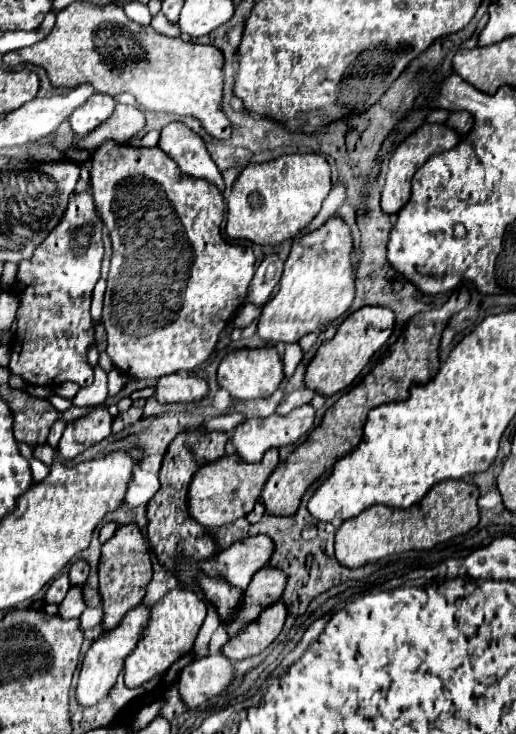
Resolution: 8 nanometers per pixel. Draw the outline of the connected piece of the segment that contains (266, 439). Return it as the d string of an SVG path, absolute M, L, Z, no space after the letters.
M305 404L305 406L289 412L287 416L271 414L267 418L247 418L243 424L239 424L235 428L235 434L231 438L233 450L239 456L239 460L243 460L243 462L259 462L269 448L281 448L287 444L295 444L301 436L311 432L313 416L315 416L315 410L309 404Z

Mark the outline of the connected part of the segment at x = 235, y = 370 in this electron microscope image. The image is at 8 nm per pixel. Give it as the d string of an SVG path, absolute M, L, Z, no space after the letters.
M271 344L263 346L263 348L233 350L221 360L219 370L217 370L219 386L227 388L231 392L231 396L235 396L239 400L253 400L253 398L271 396L277 390L281 380L283 380L281 356L277 354L275 348L271 348Z

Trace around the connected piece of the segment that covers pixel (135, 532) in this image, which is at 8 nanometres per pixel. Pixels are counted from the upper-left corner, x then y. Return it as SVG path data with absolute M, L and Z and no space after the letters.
M135 524L121 526L115 532L115 536L103 544L101 550L101 562L99 562L99 594L103 606L103 620L99 624L101 634L115 628L131 608L141 604L145 588L151 582L151 576L153 576L151 556L143 534Z

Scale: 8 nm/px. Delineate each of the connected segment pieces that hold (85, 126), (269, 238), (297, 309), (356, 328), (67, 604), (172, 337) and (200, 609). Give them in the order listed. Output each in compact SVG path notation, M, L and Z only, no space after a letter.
M105 94L91 96L91 100L87 100L87 104L83 104L83 108L77 108L71 114L71 118L69 118L71 130L77 136L89 134L93 128L97 128L101 122L105 122L111 116L113 108L115 108L115 100L111 96L105 96Z
M289 154L279 156L269 162L249 164L241 170L233 184L233 192L227 200L227 226L229 238L249 240L261 246L279 246L283 240L293 238L301 228L305 228L321 210L323 200L331 190L331 170L321 154Z
M329 218L321 228L293 238L279 282L279 292L263 306L257 334L267 342L297 342L309 332L343 316L355 298L353 232L343 218Z
M365 306L353 314L349 314L339 326L337 334L323 342L311 362L305 368L305 388L315 390L321 396L333 396L335 392L347 388L367 366L371 356L389 340L395 324L395 316L389 308L371 308Z
M79 586L71 588L65 596L65 600L59 604L59 616L61 618L79 618L81 612L85 610L85 602L83 602L83 590Z
M105 142L101 144L93 158L91 158L91 190L95 198L95 206L101 212L101 220L105 222L111 242L113 242L113 256L111 256L111 270L107 278L107 292L105 292L105 304L103 304L103 326L107 332L107 354L113 360L115 368L119 368L129 378L159 378L167 374L175 374L179 370L191 372L215 350L215 342L219 338L219 332L225 328L225 324L235 316L235 312L245 304L249 282L255 274L255 254L251 246L239 246L231 244L221 236L221 222L223 222L223 194L219 188L207 180L195 180L183 172L179 172L179 166L165 154L159 152L159 148L133 148L127 144L113 144Z
M173 588L159 602L155 602L151 606L151 616L147 626L143 628L145 634L141 636L139 646L125 660L125 686L137 688L153 678L163 676L173 662L177 662L193 648L193 642L205 620L205 614L207 602L199 594L183 588Z

